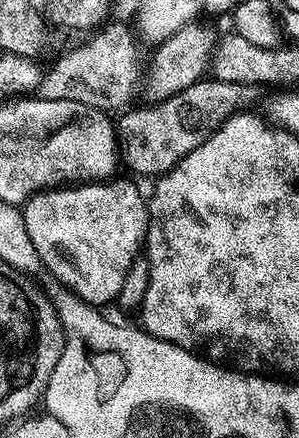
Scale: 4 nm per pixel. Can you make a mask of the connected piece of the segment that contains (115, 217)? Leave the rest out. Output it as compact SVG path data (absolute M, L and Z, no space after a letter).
M110 179L108 182L81 182L76 186L51 188L36 192L23 205L27 234L39 250L39 258L50 272L88 304L105 306L108 300L116 301L132 260L142 251L145 233L149 231L149 209L146 197L132 184L134 181Z

